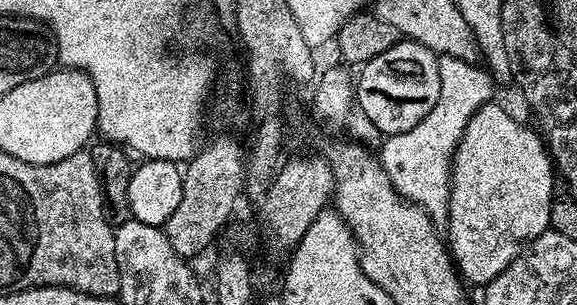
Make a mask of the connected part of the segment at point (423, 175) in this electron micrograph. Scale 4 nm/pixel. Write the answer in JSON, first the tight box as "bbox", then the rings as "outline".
{"bbox":[379,56,495,226],"outline":[[[441,56],[437,65],[439,102],[431,106],[431,114],[427,114],[419,126],[411,126],[411,130],[403,134],[385,136],[379,159],[393,189],[410,204],[418,204],[434,224],[441,226],[449,218],[449,174],[459,138],[463,138],[463,130],[467,130],[467,122],[471,122],[475,110],[494,99],[495,81],[478,63],[468,64],[459,58]]]}

